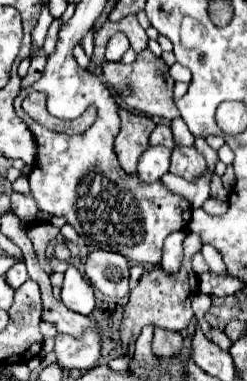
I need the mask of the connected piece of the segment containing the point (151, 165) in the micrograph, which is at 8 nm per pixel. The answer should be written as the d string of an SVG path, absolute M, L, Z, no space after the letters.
M164 145L148 147L142 157L138 159L138 171L136 175L142 179L142 183L154 183L154 179L160 179L164 173L168 173L170 167L170 149Z

